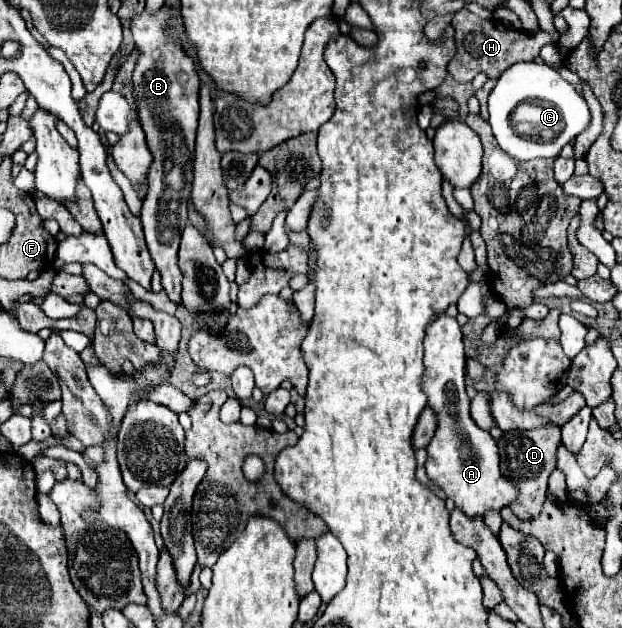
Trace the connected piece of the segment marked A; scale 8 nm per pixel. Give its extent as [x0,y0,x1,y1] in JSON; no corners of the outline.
[422,315,518,517]

